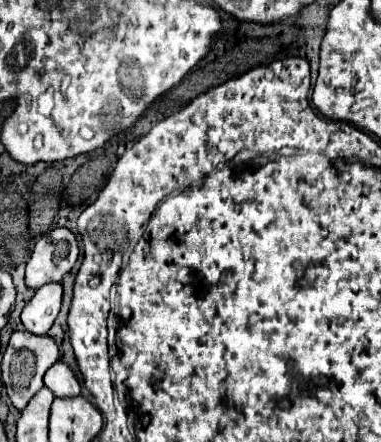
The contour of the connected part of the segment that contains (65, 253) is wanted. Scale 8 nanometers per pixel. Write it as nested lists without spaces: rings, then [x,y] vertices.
[[[59,227],[49,231],[37,241],[31,259],[27,261],[25,285],[29,289],[39,289],[47,283],[61,281],[75,265],[77,255],[77,239],[69,229]]]

